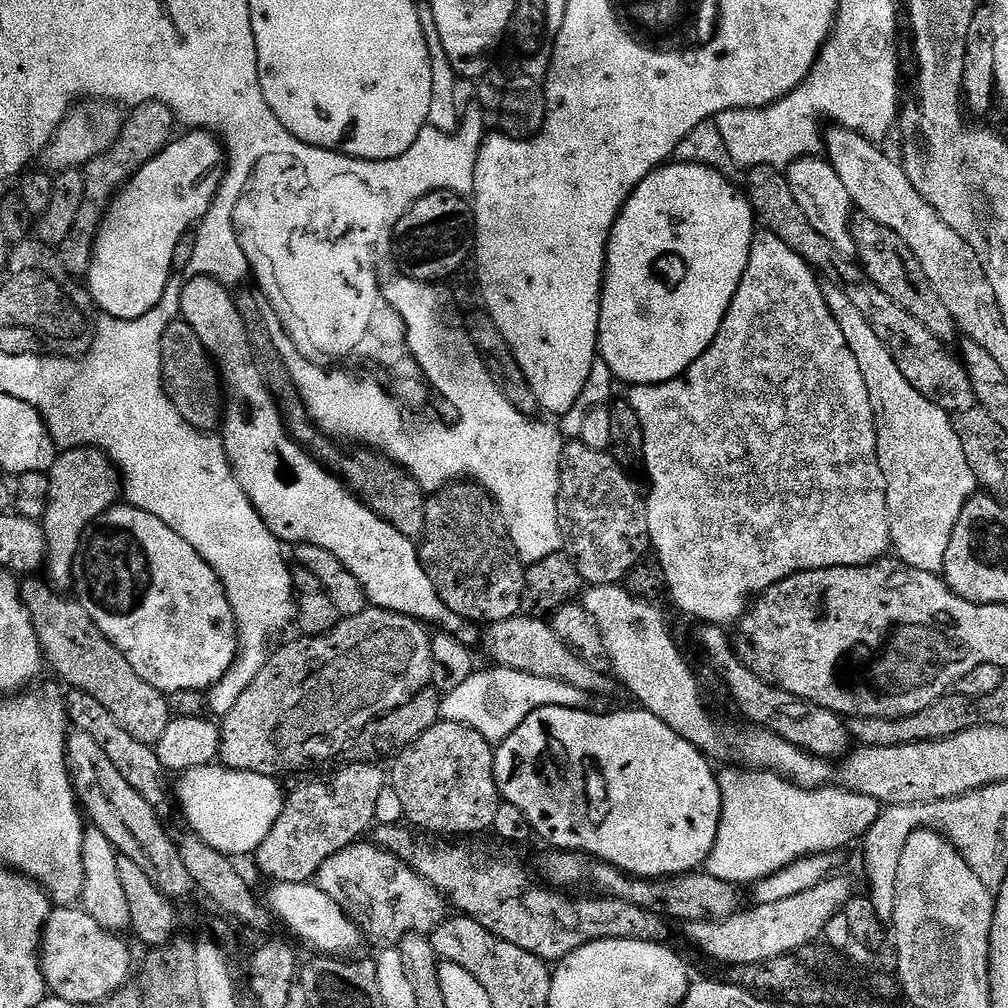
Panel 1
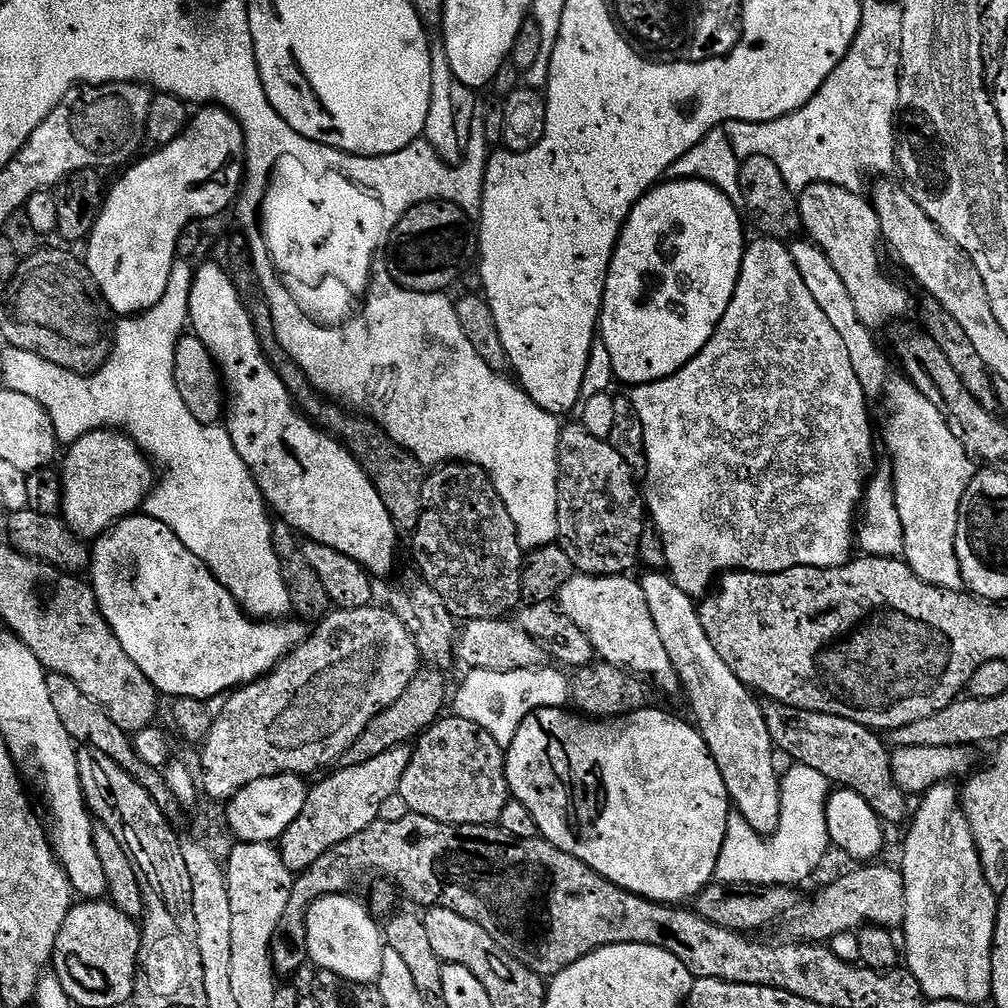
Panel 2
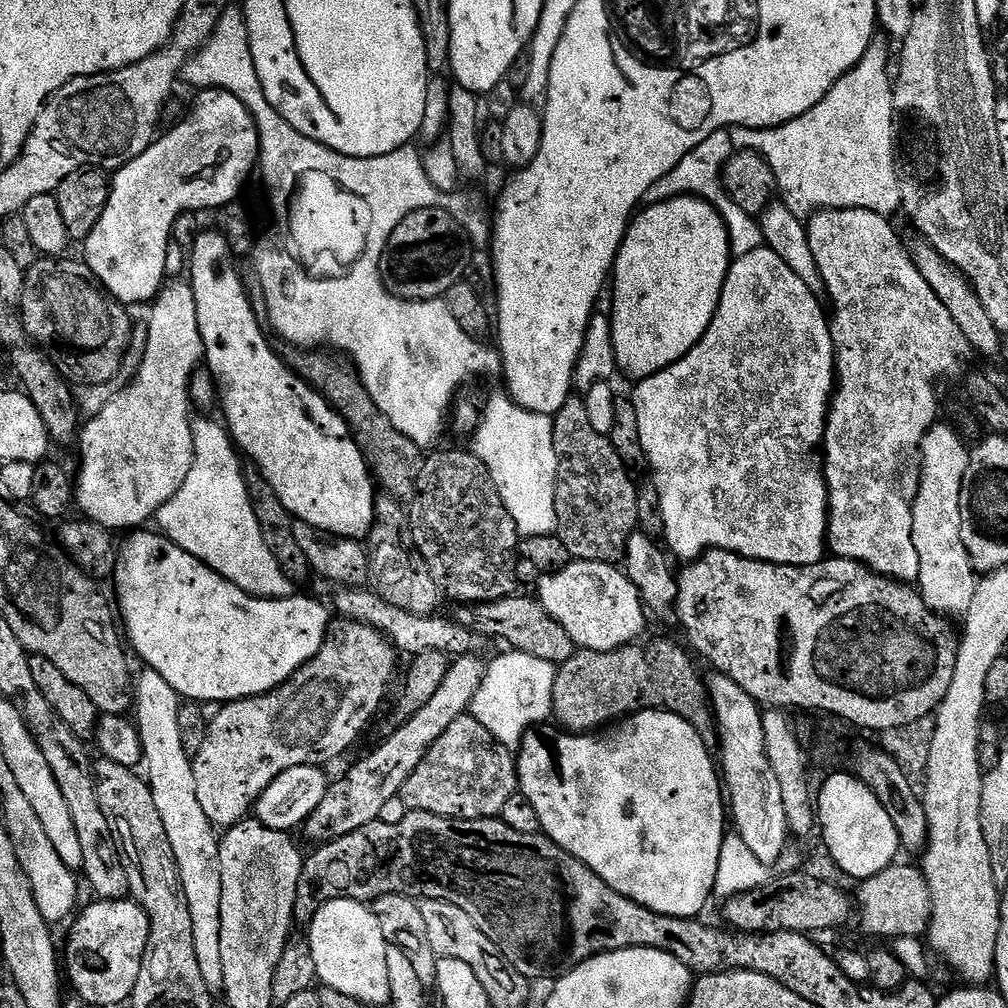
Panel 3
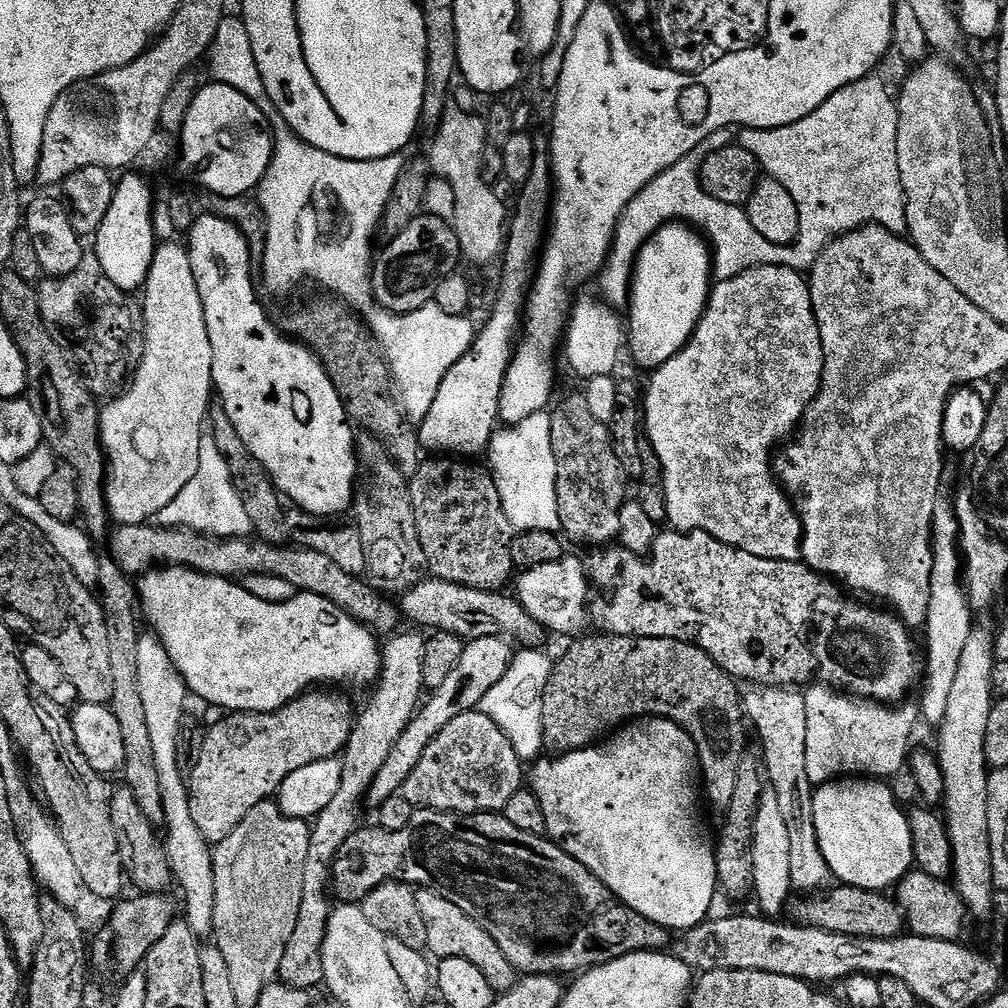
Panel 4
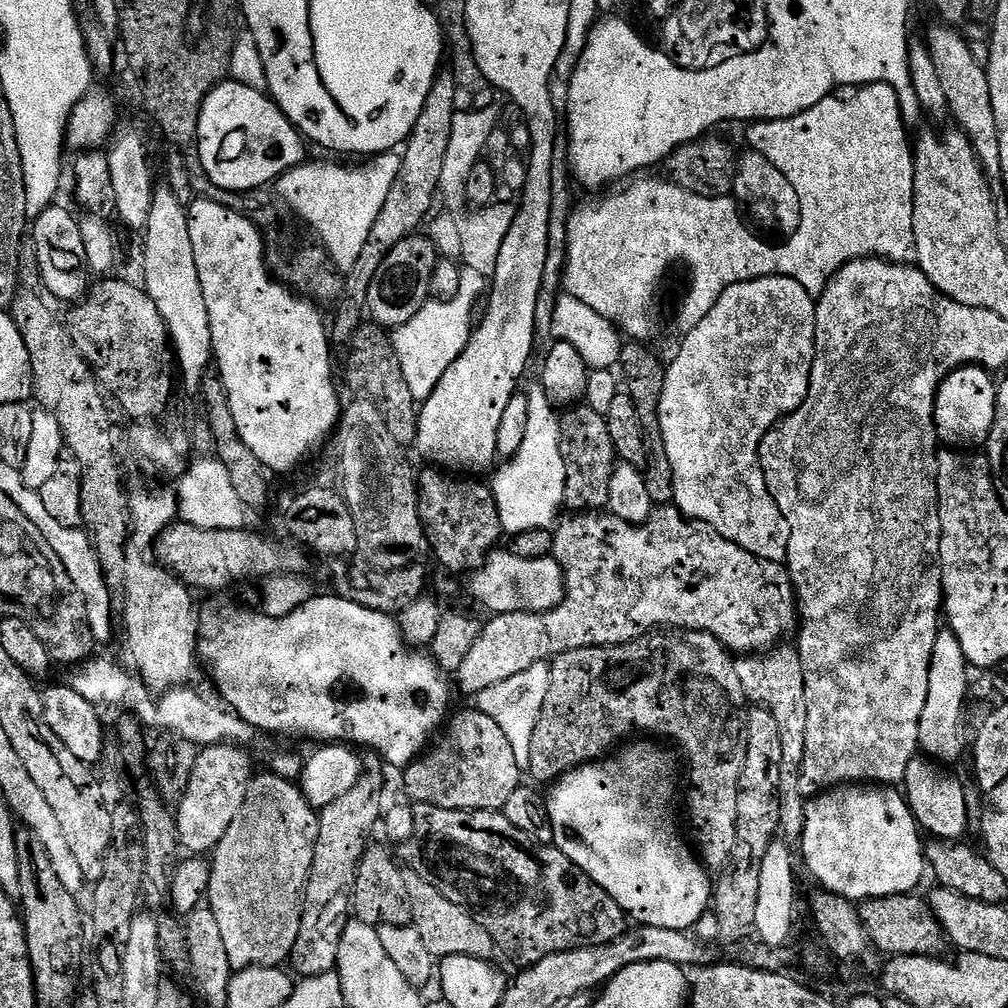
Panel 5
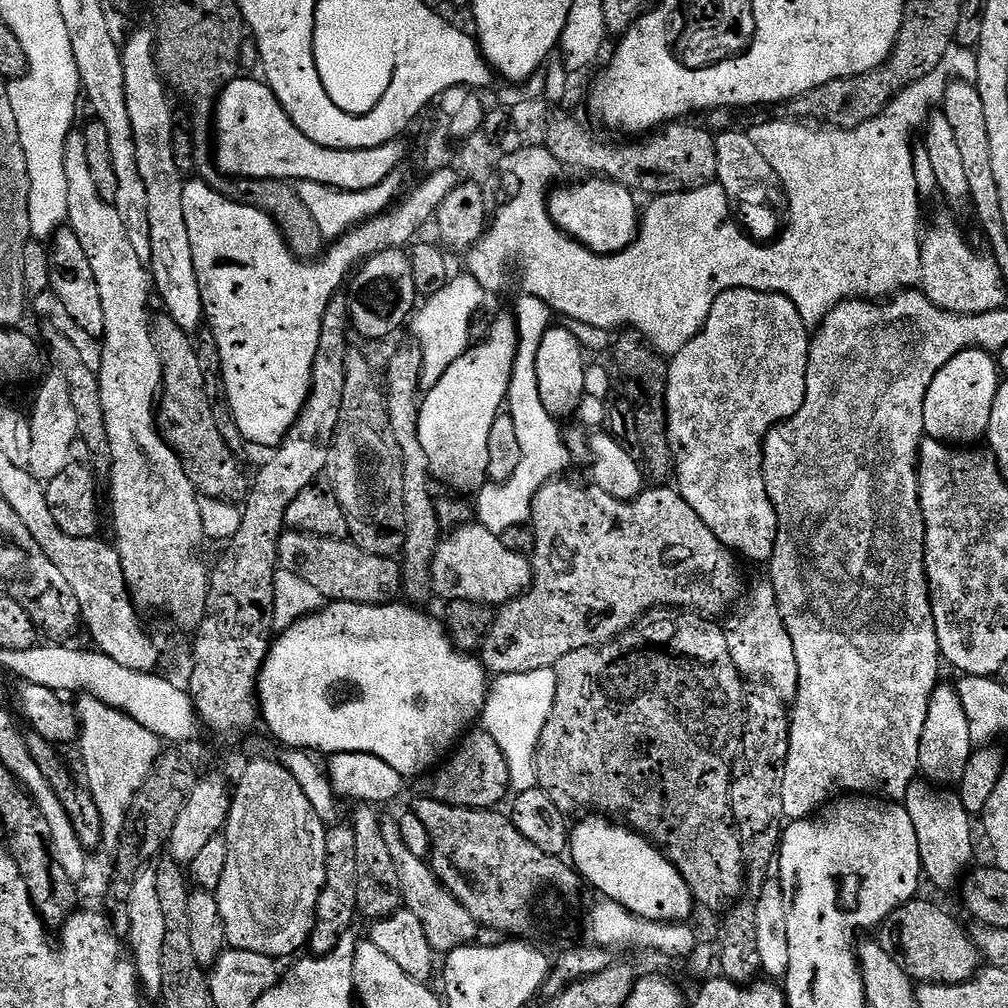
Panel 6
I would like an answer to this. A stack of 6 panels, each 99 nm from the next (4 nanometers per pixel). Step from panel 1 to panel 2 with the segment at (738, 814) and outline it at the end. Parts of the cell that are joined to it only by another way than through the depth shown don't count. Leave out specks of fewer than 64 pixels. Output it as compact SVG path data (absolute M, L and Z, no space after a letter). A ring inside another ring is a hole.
M798 763L780 777L780 817L770 838L753 830L738 814L729 815L722 854L718 858L715 879L722 884L787 884L800 886L820 868L830 849L826 806L830 782L818 770Z

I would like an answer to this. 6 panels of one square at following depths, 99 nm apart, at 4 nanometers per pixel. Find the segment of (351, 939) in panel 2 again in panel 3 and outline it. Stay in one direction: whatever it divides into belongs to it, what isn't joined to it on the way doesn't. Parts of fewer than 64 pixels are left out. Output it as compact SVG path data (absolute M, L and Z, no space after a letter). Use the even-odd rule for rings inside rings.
M325 900L320 909L312 915L307 925L306 943L314 958L316 979L324 988L333 988L338 994L360 1000L365 1006L387 1005L390 1001L390 974L386 974L386 950L390 947L389 937L378 926L378 918L367 903L359 900Z

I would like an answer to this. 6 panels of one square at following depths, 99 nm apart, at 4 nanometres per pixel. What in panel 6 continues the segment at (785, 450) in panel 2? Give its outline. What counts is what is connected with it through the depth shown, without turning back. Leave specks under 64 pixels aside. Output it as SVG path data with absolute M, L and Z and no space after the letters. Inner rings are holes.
M731 288L722 294L710 306L710 318L702 326L702 330L678 355L671 357L668 364L668 440L672 444L672 456L676 460L676 471L674 473L675 483L686 502L710 526L710 530L718 539L733 553L745 556L748 560L771 561L776 545L778 534L778 518L770 498L766 494L766 482L764 481L764 454L762 445L766 434L775 424L788 420L802 406L806 398L806 370L808 369L808 345L810 343L810 330L802 322L798 306L790 302L790 298L783 296L781 292L759 292L749 288Z

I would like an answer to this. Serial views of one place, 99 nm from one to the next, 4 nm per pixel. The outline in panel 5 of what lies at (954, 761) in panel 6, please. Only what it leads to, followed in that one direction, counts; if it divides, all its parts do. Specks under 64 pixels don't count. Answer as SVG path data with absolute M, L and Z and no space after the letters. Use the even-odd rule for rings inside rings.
M942 630L936 636L936 641L934 642L934 654L930 658L930 690L926 694L926 707L922 710L922 718L918 722L918 738L920 739L919 751L923 755L945 765L951 765L951 760L956 760L960 755L965 755L966 752L966 740L964 744L964 703L968 700L968 672L970 673L970 665L968 659L962 654L962 646L958 642L958 638L954 635L951 630Z

